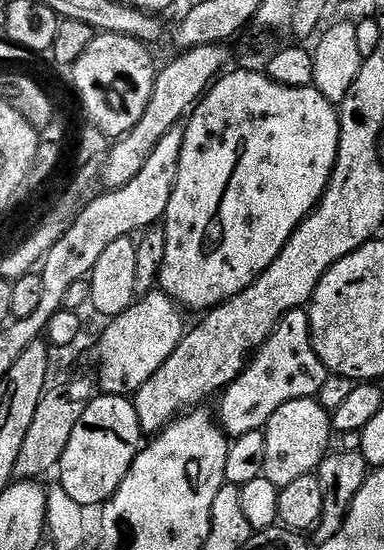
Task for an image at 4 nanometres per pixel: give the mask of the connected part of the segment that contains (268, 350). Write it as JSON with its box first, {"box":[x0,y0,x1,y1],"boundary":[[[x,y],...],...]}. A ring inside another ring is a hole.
{"box":[218,308,330,438],"boundary":[[[301,308],[286,312],[271,336],[251,355],[243,372],[219,395],[218,421],[232,438],[263,430],[270,416],[274,416],[282,404],[290,404],[290,400],[316,398],[327,378],[330,378],[330,373],[312,343],[309,311]]]}

